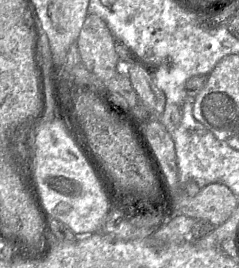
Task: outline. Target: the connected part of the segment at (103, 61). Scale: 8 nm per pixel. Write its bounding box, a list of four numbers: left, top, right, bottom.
[76,16,116,81]

